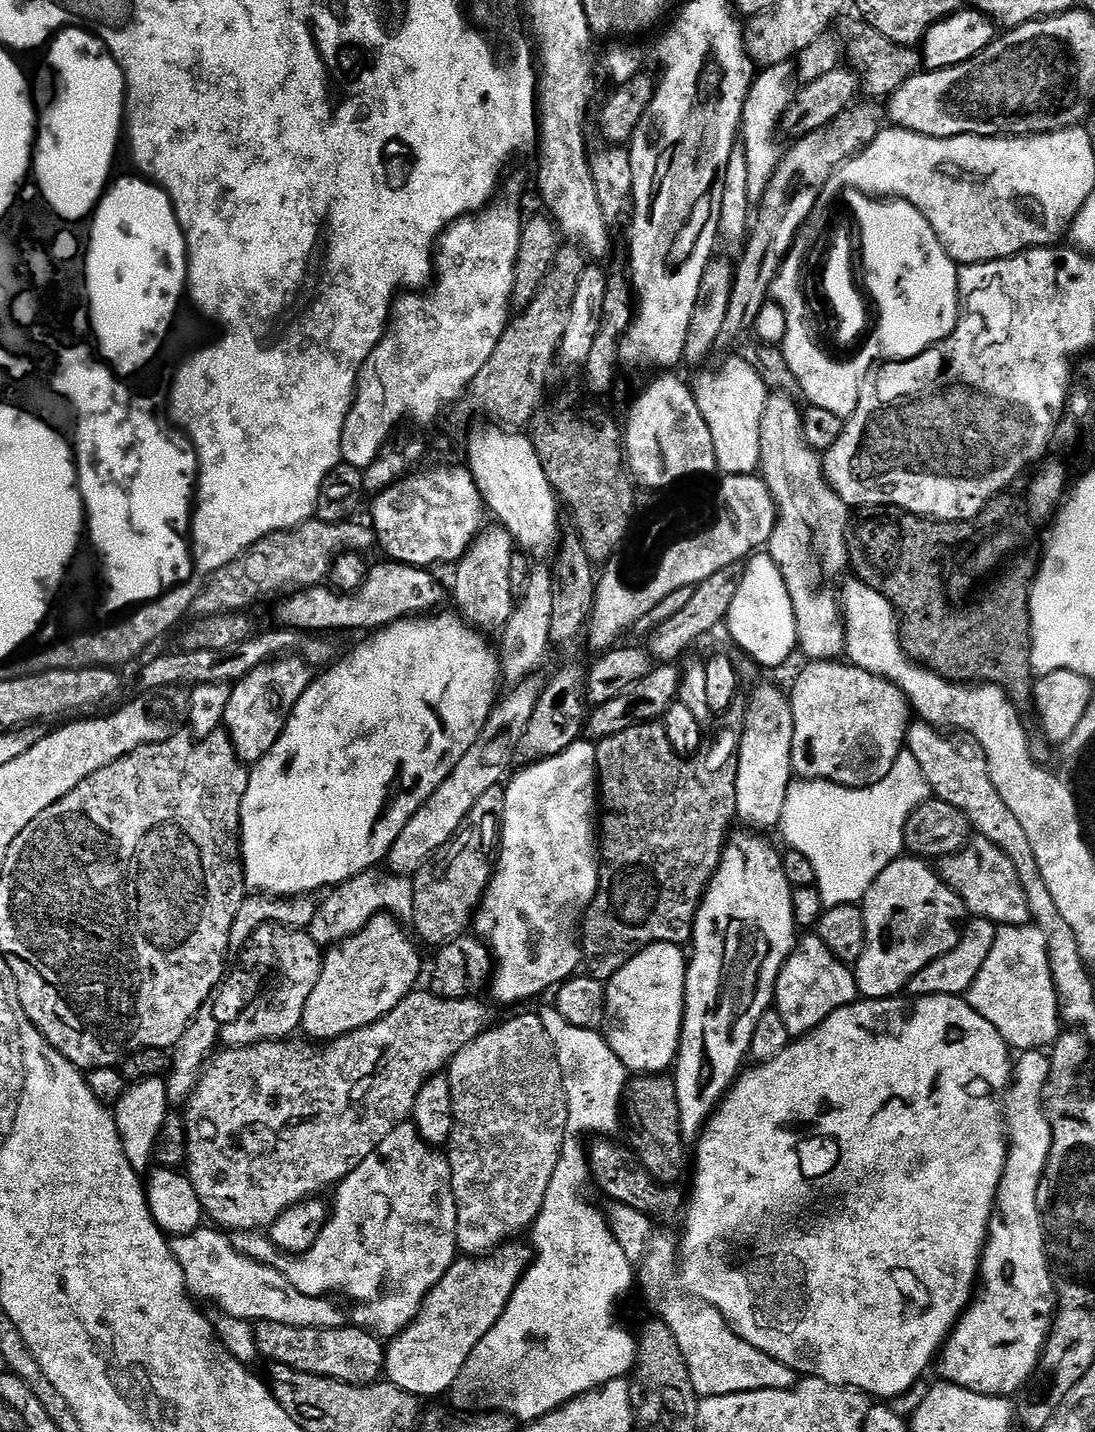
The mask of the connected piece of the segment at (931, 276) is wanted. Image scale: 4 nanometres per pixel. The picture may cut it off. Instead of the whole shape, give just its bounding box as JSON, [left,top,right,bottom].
[851,190,959,362]

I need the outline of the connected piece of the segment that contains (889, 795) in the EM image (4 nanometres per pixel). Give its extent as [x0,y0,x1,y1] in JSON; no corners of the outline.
[778,750,929,908]

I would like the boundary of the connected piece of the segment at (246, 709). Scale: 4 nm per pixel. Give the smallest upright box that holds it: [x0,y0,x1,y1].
[222,654,313,765]

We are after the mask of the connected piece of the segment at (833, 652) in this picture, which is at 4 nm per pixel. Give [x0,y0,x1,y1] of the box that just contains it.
[759,391,850,661]

